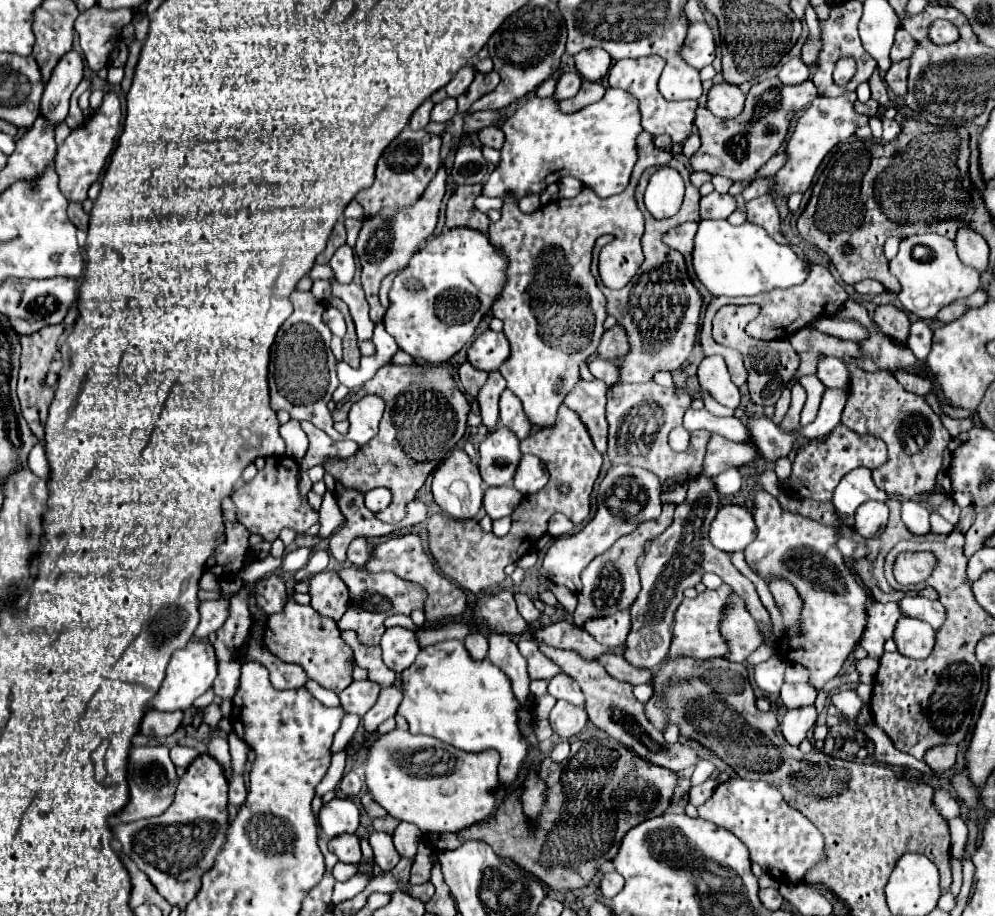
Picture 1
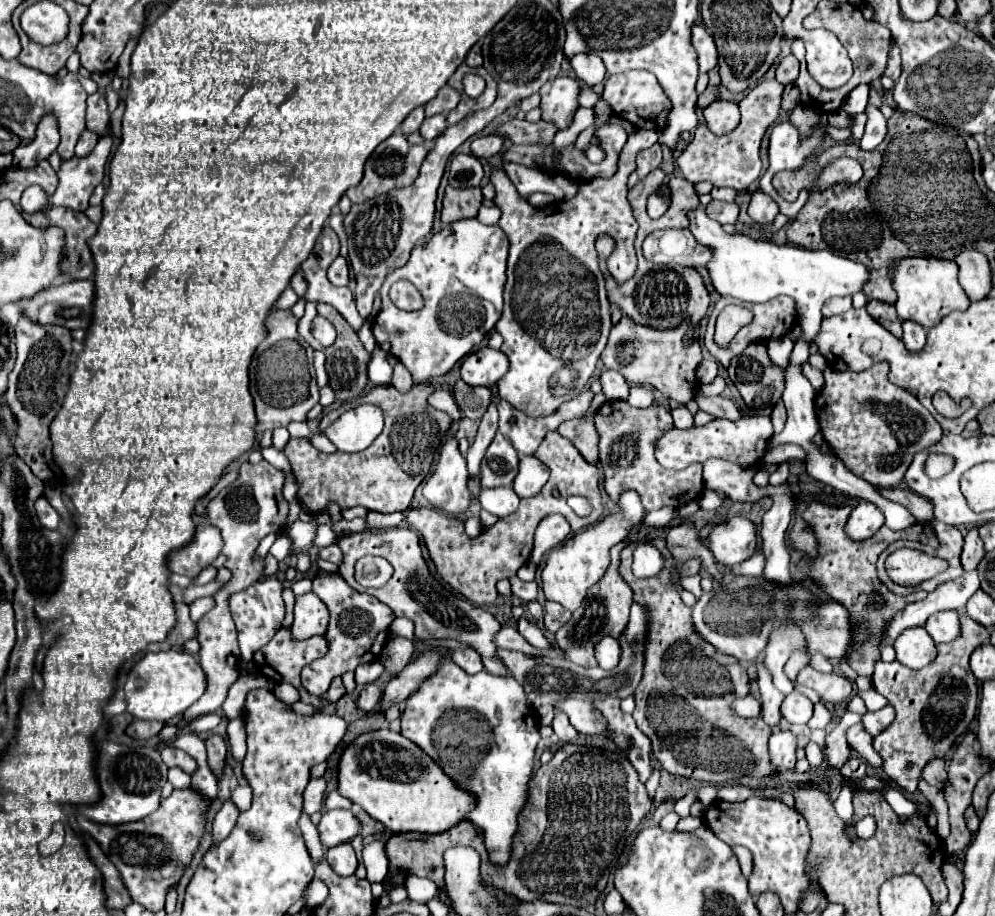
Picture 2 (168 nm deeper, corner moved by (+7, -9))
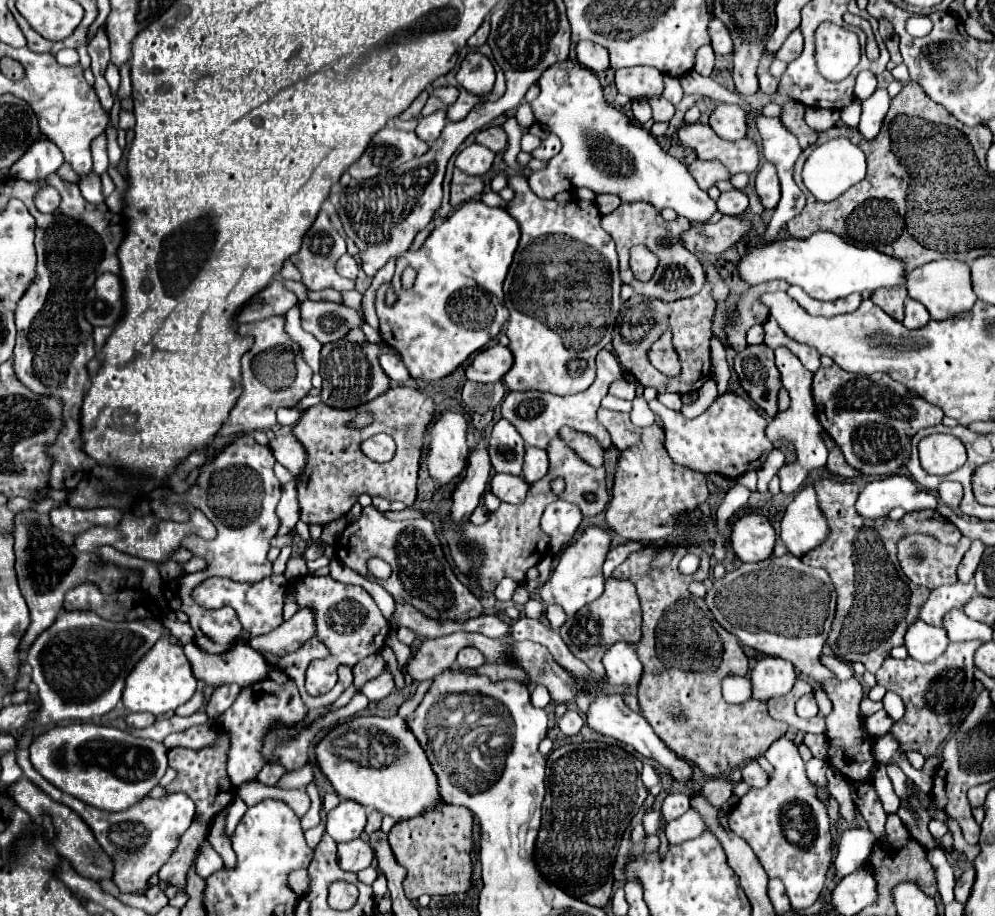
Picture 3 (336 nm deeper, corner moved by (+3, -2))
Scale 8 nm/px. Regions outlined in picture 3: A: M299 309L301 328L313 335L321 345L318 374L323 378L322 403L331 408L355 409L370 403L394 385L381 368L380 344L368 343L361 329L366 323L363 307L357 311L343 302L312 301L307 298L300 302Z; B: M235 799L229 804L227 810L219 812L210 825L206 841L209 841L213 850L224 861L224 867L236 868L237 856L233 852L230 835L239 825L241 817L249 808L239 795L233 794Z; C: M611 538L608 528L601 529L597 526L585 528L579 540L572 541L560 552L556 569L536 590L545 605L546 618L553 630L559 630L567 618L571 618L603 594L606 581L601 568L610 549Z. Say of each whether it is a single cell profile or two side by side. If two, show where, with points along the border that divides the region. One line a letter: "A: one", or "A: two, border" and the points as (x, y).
A: two, border (360, 328), (355, 327), (339, 340), (321, 345)
B: two, border (227, 810), (224, 819), (224, 830), (229, 837)
C: two, border (545, 606), (554, 602), (567, 617)

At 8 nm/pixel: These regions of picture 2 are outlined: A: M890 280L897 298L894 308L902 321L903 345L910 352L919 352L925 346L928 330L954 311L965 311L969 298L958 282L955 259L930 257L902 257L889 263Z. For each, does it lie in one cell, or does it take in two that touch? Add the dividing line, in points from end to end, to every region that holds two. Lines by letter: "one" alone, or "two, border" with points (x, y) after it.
A: two, border (902, 321), (904, 319), (911, 319), (920, 323), (927, 330)

